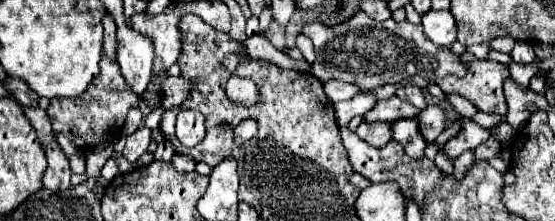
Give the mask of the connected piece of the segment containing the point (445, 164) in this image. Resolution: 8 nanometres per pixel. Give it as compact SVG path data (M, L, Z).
M442 150L438 151L434 163L441 171L445 171L445 174L451 175L453 173L454 159L446 157Z

